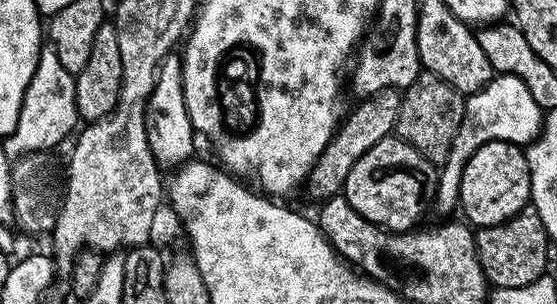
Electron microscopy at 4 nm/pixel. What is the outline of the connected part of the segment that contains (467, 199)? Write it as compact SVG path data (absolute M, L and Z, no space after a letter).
M505 140L486 142L466 162L466 170L462 170L462 186L460 187L459 211L464 211L463 219L477 229L498 226L510 218L514 218L524 208L529 207L532 198L530 186L530 166L525 149L518 144Z

